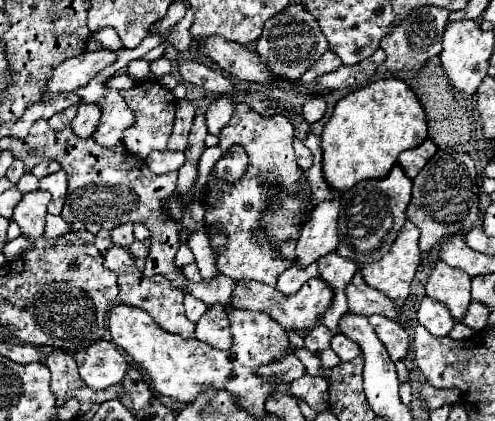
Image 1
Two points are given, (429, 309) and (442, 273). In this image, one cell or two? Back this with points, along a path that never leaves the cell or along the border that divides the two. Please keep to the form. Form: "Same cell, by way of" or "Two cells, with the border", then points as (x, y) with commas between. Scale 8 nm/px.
Two cells, with the border (426, 296), (444, 303), (456, 321)

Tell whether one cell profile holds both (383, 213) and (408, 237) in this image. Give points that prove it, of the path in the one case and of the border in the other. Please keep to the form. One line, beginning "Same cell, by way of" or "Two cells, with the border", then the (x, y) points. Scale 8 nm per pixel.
Two cells, with the border (376, 261), (379, 261), (390, 250), (394, 241), (396, 241), (396, 237), (398, 237), (400, 229), (402, 229), (407, 220)

